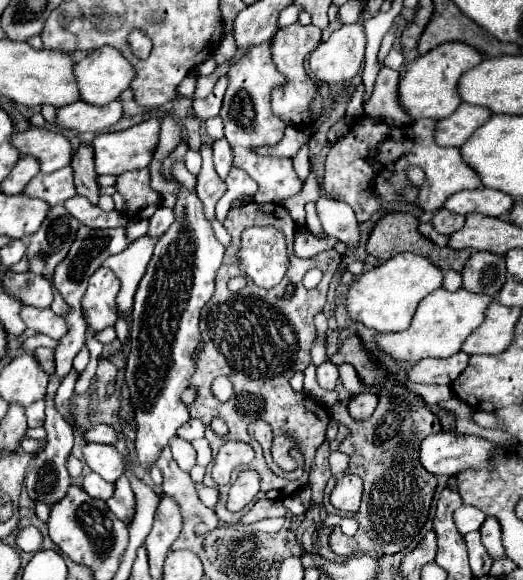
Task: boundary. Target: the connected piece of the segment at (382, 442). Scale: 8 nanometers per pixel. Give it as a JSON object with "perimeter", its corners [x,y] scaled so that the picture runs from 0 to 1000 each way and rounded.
{"perimeter":[[[683,579],[663,583],[633,621],[637,628],[675,628],[698,662],[728,662],[740,669],[740,676],[725,679],[725,697],[717,710],[694,728],[683,728],[667,717],[663,690],[633,700],[633,721],[671,741],[671,748],[648,766],[648,779],[667,786],[667,807],[660,817],[683,817],[694,828],[698,845],[690,879],[679,886],[679,897],[686,903],[679,924],[660,924],[652,910],[641,907],[629,924],[629,941],[641,955],[652,959],[759,955],[790,934],[790,928],[816,900],[836,824],[813,807],[805,807],[797,776],[809,755],[843,745],[843,731],[836,717],[816,707],[816,697],[805,683],[778,672],[767,659],[744,655],[744,648],[725,634],[725,628],[709,621]]]}

